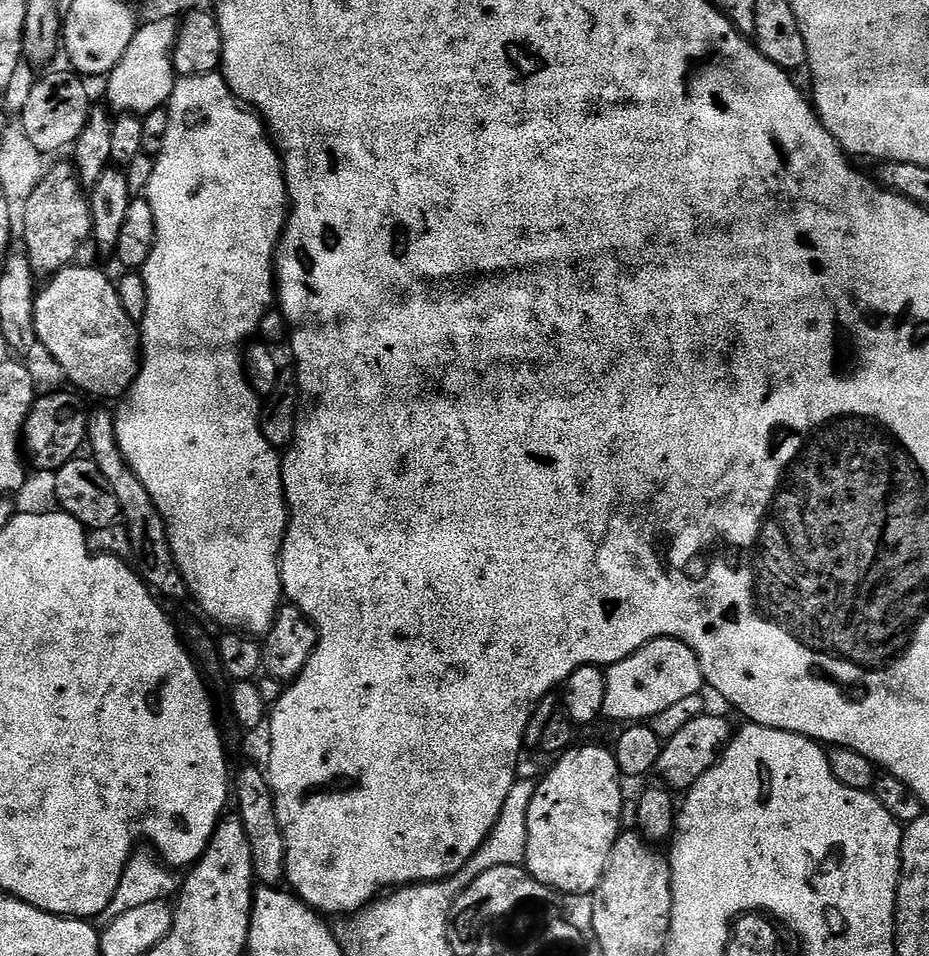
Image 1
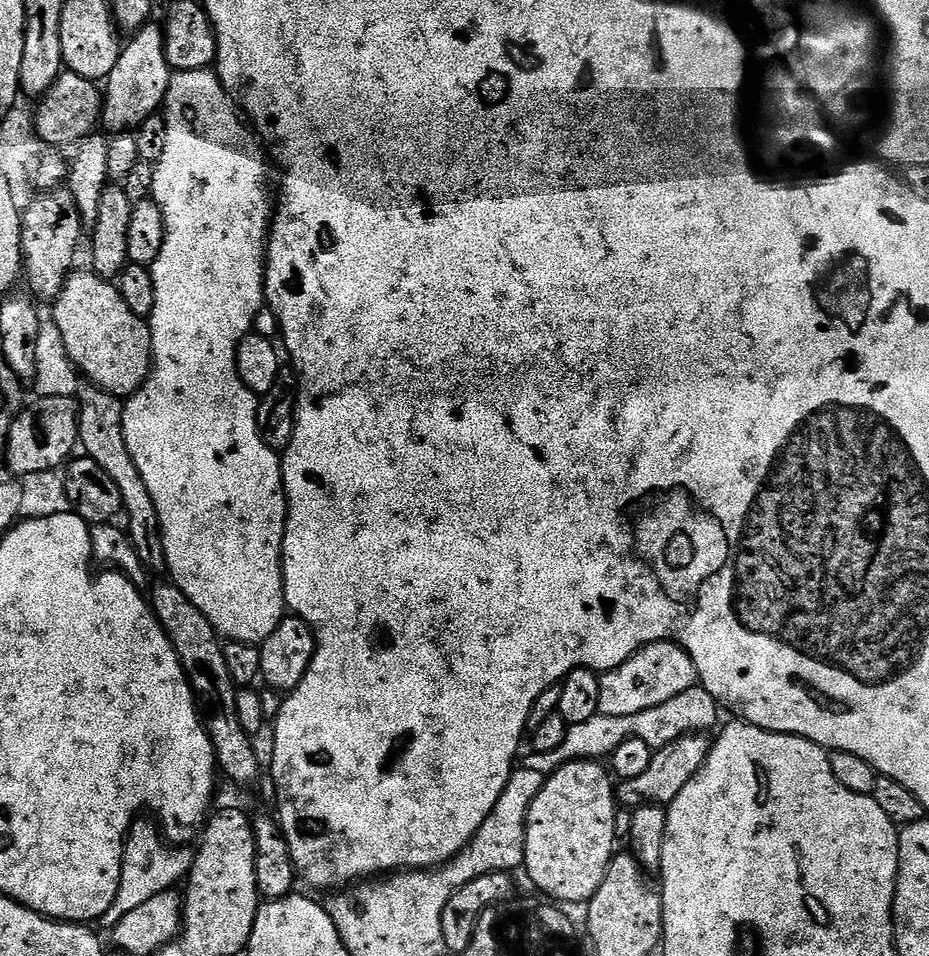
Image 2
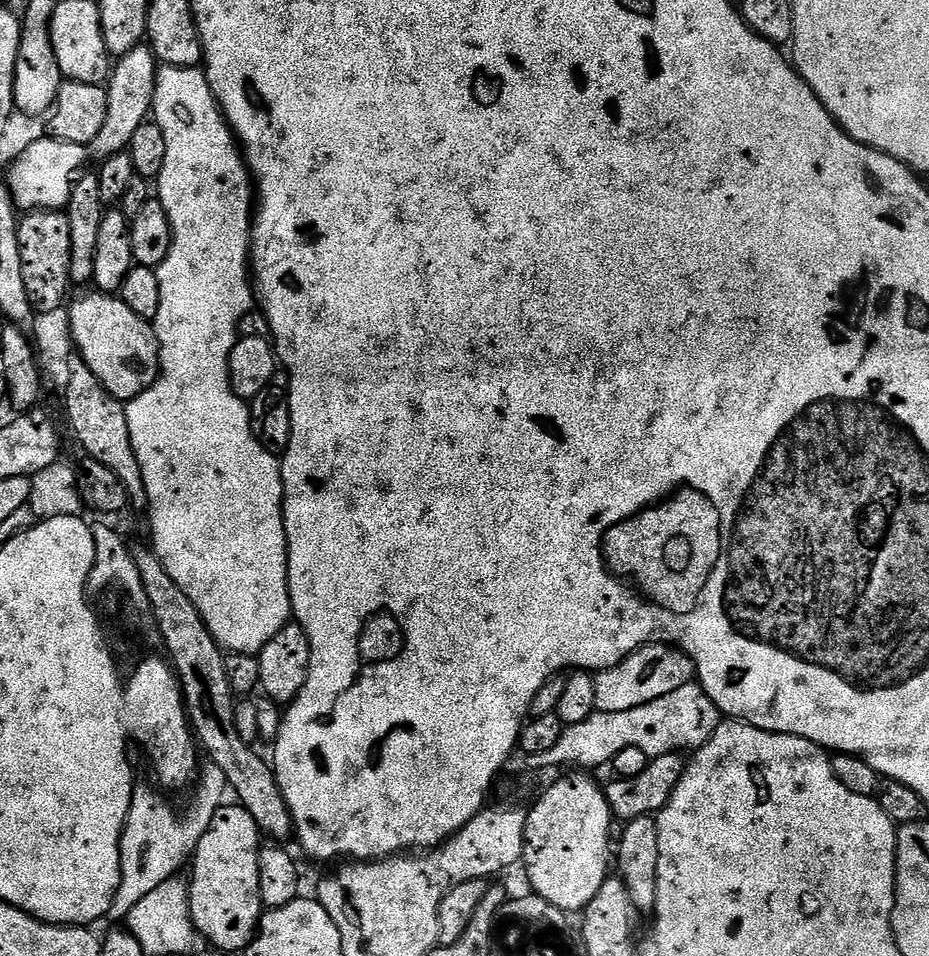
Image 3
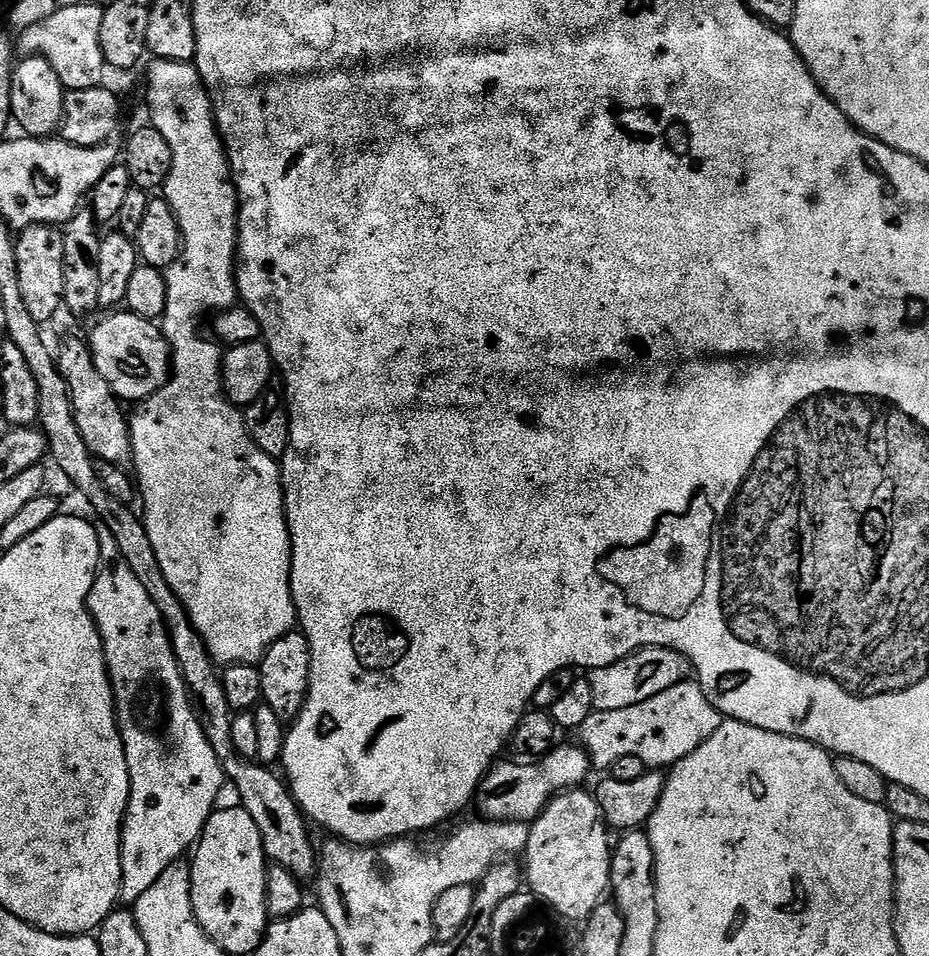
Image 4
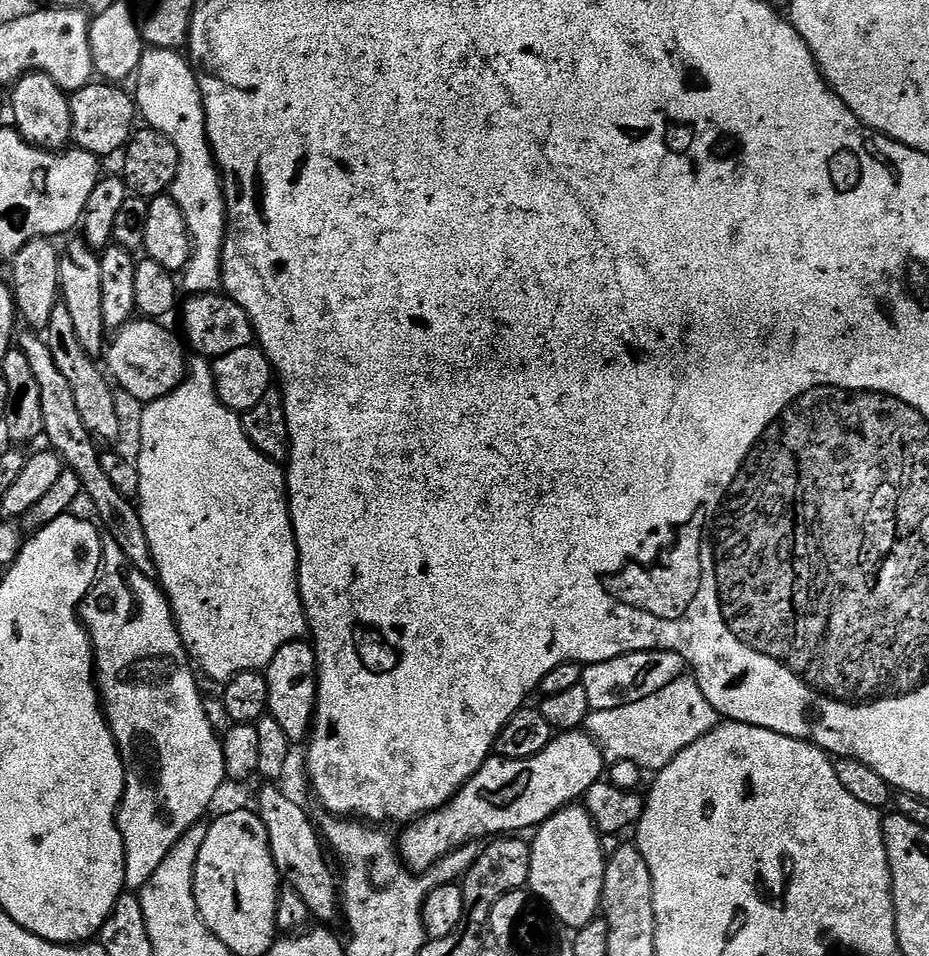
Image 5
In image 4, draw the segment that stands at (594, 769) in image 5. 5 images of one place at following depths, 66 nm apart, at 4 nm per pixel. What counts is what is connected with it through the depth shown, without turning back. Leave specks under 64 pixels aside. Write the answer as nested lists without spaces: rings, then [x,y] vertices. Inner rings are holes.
[[[575,743],[564,744],[552,749],[547,756],[539,757],[535,762],[520,762],[524,764],[500,764],[493,763],[484,775],[484,781],[480,783],[474,797],[474,808],[477,808],[481,817],[490,820],[523,820],[531,822],[543,812],[544,807],[551,802],[554,797],[559,796],[565,790],[576,790],[581,787],[580,784],[587,778],[588,772],[593,771],[592,761],[588,759],[587,752]]]

